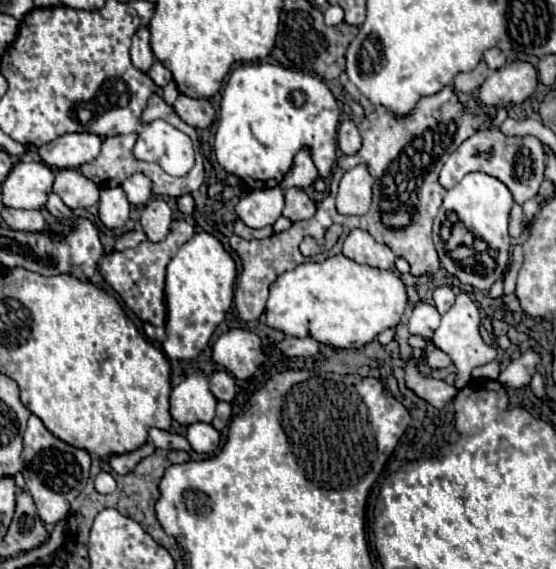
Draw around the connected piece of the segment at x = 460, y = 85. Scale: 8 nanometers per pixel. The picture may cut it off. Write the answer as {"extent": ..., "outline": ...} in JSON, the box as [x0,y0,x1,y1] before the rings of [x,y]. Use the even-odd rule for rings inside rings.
{"extent":[453,61,489,93],"outline":[[[481,61],[473,71],[457,75],[457,77],[453,79],[453,87],[455,87],[457,93],[473,93],[473,91],[477,91],[479,85],[487,79],[487,75],[489,75],[489,69],[487,69],[487,65]]]}

